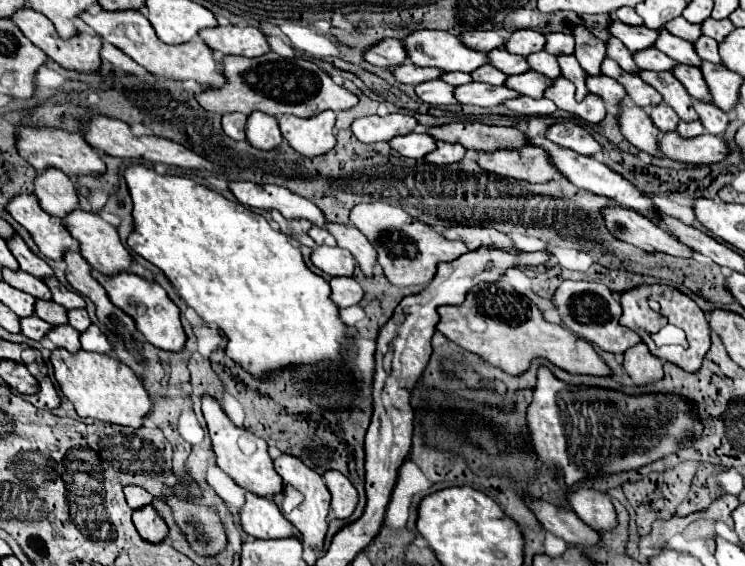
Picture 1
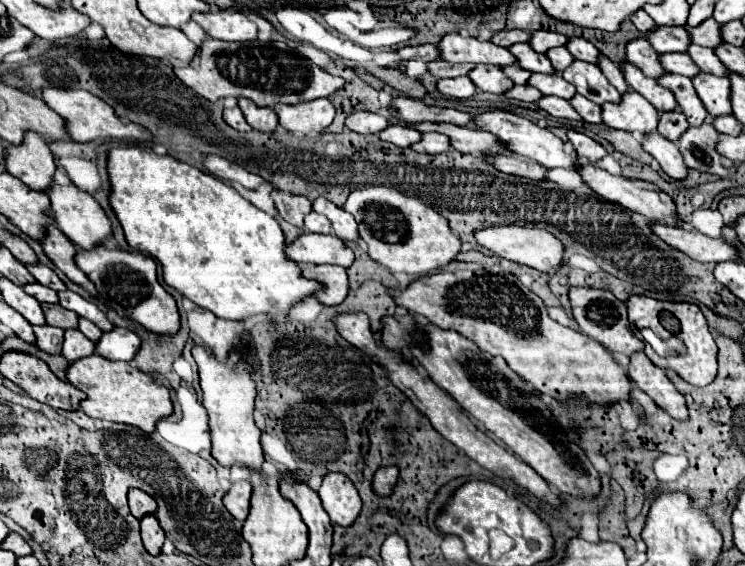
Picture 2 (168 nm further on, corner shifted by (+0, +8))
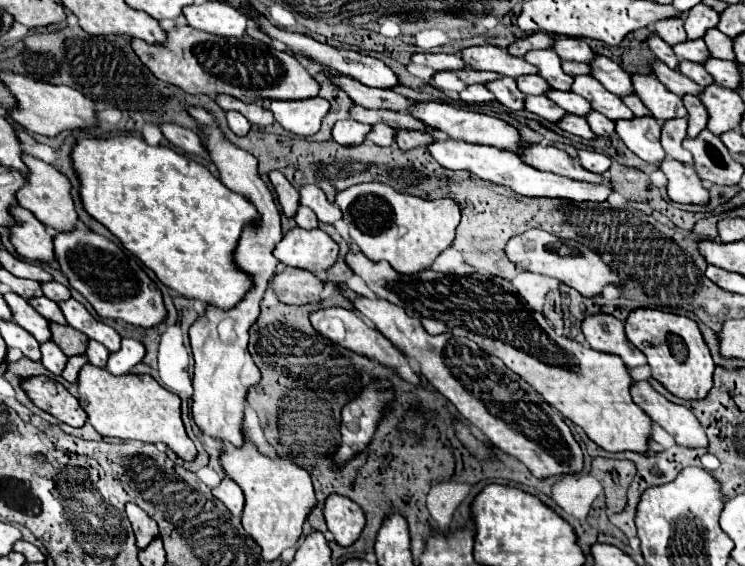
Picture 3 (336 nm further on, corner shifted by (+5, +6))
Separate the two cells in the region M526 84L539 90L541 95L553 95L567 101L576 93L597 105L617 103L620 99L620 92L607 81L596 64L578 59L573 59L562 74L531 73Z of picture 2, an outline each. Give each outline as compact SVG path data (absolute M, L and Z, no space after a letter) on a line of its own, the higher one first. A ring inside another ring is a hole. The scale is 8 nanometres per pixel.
M573 59L573 63L563 70L561 76L575 87L576 93L597 105L619 102L620 92L607 81L596 64Z
M531 73L526 84L539 90L541 95L553 95L567 101L576 94L575 87L567 83L567 80L564 80L559 73Z

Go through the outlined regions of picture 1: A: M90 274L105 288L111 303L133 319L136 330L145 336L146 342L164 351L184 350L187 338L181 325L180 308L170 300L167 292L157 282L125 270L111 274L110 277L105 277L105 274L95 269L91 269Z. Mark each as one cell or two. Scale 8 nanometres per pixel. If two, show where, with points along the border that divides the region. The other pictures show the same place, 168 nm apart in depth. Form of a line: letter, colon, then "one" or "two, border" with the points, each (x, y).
A: one

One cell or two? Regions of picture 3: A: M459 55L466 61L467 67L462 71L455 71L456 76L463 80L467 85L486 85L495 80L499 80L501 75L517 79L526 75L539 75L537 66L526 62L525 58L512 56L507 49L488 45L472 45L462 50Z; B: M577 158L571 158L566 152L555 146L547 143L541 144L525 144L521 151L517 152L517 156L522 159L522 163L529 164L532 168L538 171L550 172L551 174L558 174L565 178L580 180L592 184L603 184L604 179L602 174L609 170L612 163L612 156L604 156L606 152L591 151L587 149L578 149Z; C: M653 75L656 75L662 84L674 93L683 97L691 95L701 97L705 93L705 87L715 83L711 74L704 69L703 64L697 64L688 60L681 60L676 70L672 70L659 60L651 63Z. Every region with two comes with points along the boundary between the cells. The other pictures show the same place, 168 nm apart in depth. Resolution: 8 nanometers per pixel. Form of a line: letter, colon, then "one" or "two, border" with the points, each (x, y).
A: two, border (467, 67), (490, 70), (501, 74)
B: two, border (578, 158), (582, 166), (601, 175)
C: two, border (676, 69), (690, 78), (704, 87)

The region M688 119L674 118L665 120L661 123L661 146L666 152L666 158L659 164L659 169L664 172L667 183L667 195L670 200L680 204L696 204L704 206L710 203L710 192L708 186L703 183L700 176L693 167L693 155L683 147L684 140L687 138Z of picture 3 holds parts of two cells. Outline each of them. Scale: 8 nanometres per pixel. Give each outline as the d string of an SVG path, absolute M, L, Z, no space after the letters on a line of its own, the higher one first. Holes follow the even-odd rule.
M674 118L661 123L661 146L669 159L686 166L693 166L693 155L683 147L687 138L688 119Z
M666 157L658 168L668 179L667 195L670 196L670 200L700 206L710 203L708 186L703 183L693 166L686 166Z

